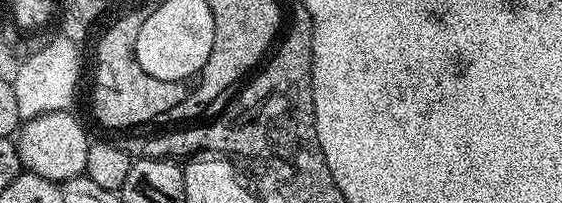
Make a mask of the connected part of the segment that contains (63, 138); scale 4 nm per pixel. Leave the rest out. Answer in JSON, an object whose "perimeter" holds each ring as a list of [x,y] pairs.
{"perimeter":[[[70,111],[65,113],[41,113],[38,117],[29,118],[19,128],[16,134],[16,144],[18,146],[18,157],[22,160],[22,167],[25,172],[35,173],[44,179],[52,179],[53,181],[67,181],[85,174],[91,138],[86,137],[85,127],[72,114],[73,112]]]}

